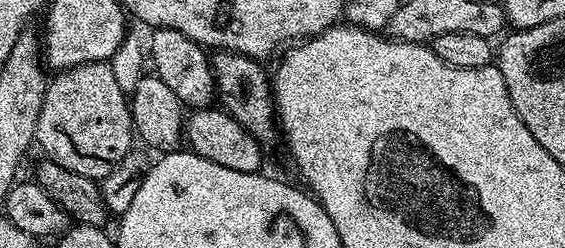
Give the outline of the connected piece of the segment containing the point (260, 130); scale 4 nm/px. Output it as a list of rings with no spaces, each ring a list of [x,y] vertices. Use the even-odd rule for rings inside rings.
[[[215,51],[212,56],[214,69],[214,87],[216,100],[222,111],[244,126],[260,142],[279,139],[280,128],[276,123],[276,109],[274,106],[274,90],[272,76],[269,71],[265,72],[257,59],[245,56],[240,52]]]

